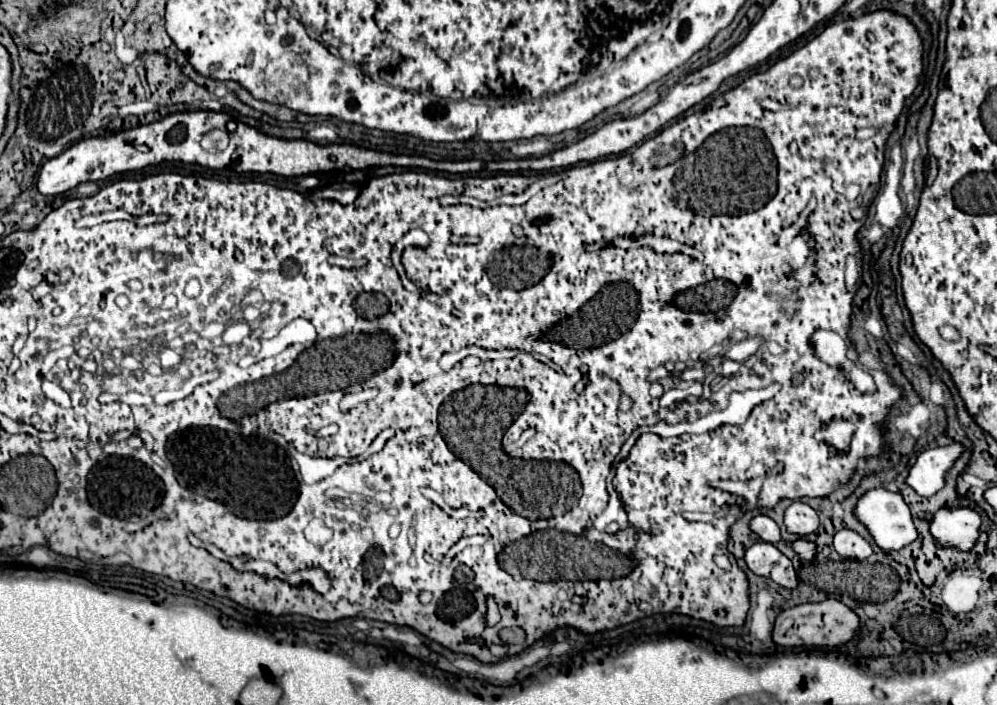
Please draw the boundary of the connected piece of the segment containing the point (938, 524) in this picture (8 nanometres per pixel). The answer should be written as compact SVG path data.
M941 507L933 513L929 533L939 549L971 551L979 539L981 515L971 507Z

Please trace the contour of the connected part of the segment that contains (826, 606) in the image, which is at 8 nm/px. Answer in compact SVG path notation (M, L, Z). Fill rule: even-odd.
M825 599L821 603L797 605L785 609L775 619L775 643L783 647L835 647L853 641L861 631L861 621L855 611L837 599Z

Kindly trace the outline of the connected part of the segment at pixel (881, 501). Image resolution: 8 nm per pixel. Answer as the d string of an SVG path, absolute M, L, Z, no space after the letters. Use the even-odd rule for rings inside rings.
M871 489L867 491L857 507L855 507L855 515L859 517L859 521L869 529L869 533L873 535L875 543L881 547L881 549L887 549L887 551L899 551L907 545L911 545L915 539L917 539L917 529L913 525L913 519L911 519L911 513L909 513L909 507L905 505L903 497L899 493L893 493L893 491L885 491L885 489Z

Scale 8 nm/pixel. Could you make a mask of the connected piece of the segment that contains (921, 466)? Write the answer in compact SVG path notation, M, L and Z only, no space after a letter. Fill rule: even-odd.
M951 443L947 447L927 449L917 457L917 463L909 471L907 483L923 497L929 497L945 487L945 479L955 461L965 453L963 443Z

